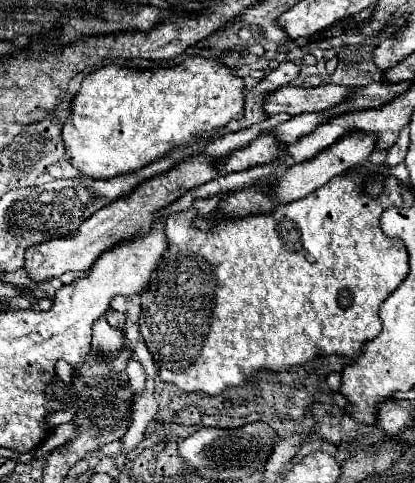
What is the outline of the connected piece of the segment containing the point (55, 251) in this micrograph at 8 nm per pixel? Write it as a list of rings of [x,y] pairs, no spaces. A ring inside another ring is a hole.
[[[279,113],[275,117],[267,117],[265,121],[261,121],[257,125],[251,125],[247,129],[227,133],[223,137],[207,141],[207,145],[197,155],[191,155],[191,157],[183,159],[181,163],[177,163],[175,167],[171,167],[169,171],[165,171],[161,175],[145,179],[131,193],[119,197],[111,205],[107,205],[107,207],[99,209],[97,213],[93,213],[87,221],[83,221],[79,225],[79,229],[75,233],[69,233],[67,237],[59,237],[55,241],[47,241],[43,245],[33,245],[31,249],[27,249],[25,271],[29,273],[29,277],[33,281],[47,281],[47,279],[53,279],[53,277],[61,277],[69,269],[87,271],[89,265],[95,263],[95,257],[99,253],[103,253],[103,249],[111,249],[111,245],[115,241],[123,241],[123,237],[127,237],[127,233],[135,233],[135,229],[147,229],[147,225],[151,225],[151,217],[155,217],[155,209],[163,209],[169,203],[177,201],[185,191],[189,191],[189,189],[193,189],[197,185],[203,185],[203,183],[207,183],[211,179],[217,179],[219,177],[217,163],[219,161],[227,159],[233,151],[245,149],[259,135],[271,133],[271,129],[275,129],[275,125],[279,125],[279,123],[287,121],[287,119],[289,119],[287,113]]]

